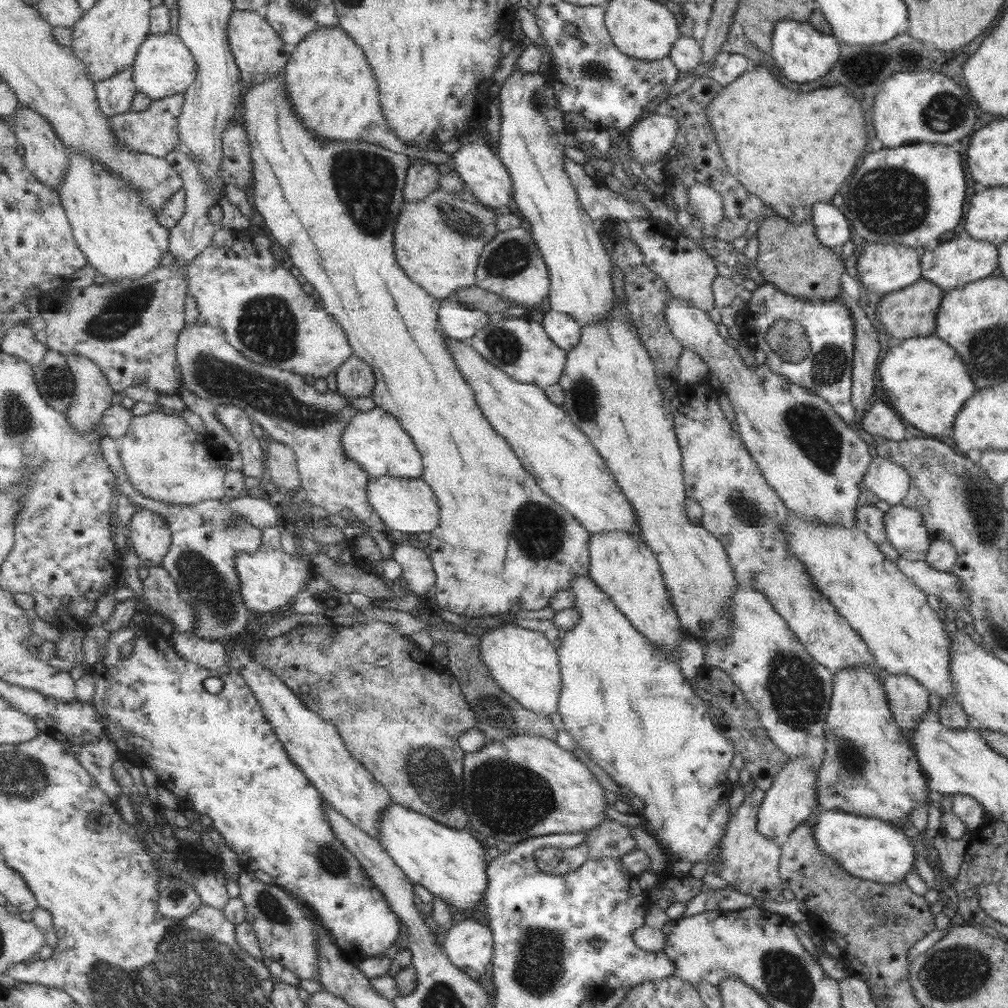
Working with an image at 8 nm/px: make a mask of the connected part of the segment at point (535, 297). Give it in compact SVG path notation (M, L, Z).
M521 227L500 233L492 244L488 244L477 270L477 279L482 288L524 306L541 304L552 292L551 268L544 253L536 243L532 230Z

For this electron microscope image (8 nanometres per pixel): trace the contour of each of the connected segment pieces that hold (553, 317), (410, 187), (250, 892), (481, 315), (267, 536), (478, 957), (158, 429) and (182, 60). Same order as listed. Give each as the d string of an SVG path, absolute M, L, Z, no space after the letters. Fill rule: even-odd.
M551 309L546 313L543 323L552 340L568 352L581 343L584 326L571 314Z
M420 160L409 168L406 198L408 201L423 201L432 192L441 190L441 173L437 166Z
M243 870L238 881L241 887L240 897L245 903L246 920L254 925L253 928L258 936L264 956L280 962L300 979L321 982L321 946L319 944L321 934L317 924L309 917L310 908L297 901L287 889L283 889L280 885L260 881L256 877L256 871Z
M452 297L441 301L439 315L442 333L458 340L470 340L493 323L490 312L458 305Z
M278 527L264 528L263 533L263 546L258 552L241 552L237 558L242 596L252 612L274 612L284 608L310 587L310 581L317 574L305 553L297 551L289 554L282 548L282 531Z
M467 918L457 925L448 926L444 947L456 966L477 979L493 964L495 932L491 925Z
M157 408L150 414L136 416L128 434L118 443L126 472L142 494L168 504L226 498L226 475L234 454L223 442L198 432L180 413Z
M178 32L151 34L144 42L133 67L136 84L141 92L152 99L164 99L180 93L186 95L199 75L196 57Z

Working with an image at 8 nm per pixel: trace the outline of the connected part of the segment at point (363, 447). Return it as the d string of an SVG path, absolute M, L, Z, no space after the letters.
M379 406L370 411L360 411L351 422L351 426L347 428L343 441L347 453L355 461L360 461L374 478L386 475L423 478L425 464L419 445L399 418Z

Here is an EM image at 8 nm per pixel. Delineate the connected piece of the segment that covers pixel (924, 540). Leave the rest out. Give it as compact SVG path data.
M902 504L891 505L883 519L886 536L899 556L924 561L932 540L920 512Z

